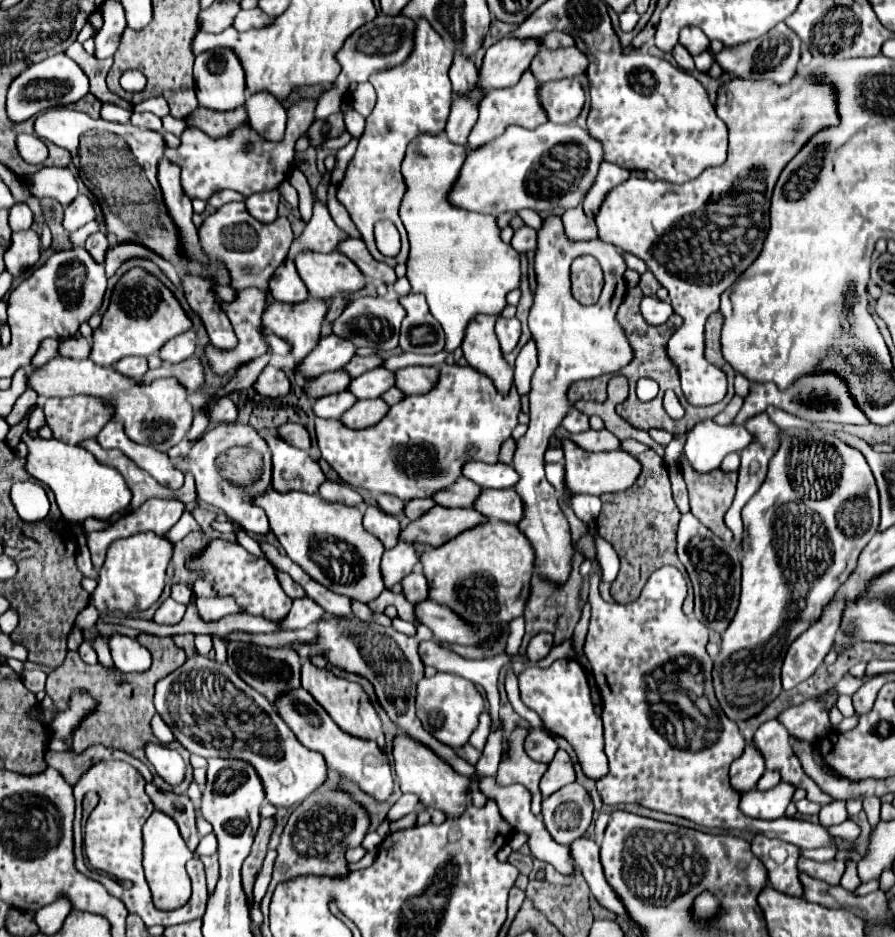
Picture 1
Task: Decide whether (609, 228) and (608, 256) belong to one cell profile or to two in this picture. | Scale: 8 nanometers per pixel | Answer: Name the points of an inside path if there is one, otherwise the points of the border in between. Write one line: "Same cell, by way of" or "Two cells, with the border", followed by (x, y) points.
Two cells, with the border (598, 238), (604, 240), (605, 242), (610, 242), (611, 244), (614, 244), (615, 246), (617, 246), (617, 248), (620, 248), (620, 251), (622, 252)

